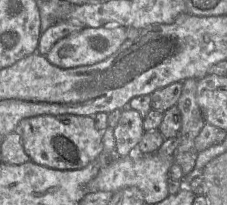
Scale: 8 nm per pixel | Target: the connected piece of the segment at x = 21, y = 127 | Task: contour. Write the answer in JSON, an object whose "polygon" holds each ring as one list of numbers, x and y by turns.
{"polygon":[[38,115,21,120,16,130,30,160,55,170,83,169,103,152,103,132,96,128,93,116]]}

